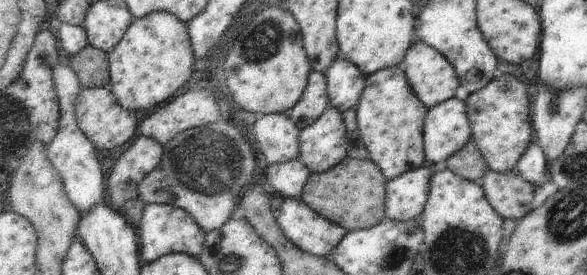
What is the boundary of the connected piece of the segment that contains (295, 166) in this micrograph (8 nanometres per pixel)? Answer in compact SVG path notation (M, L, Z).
M299 158L285 163L274 163L266 172L272 188L288 199L298 198L302 194L311 174L311 170Z

